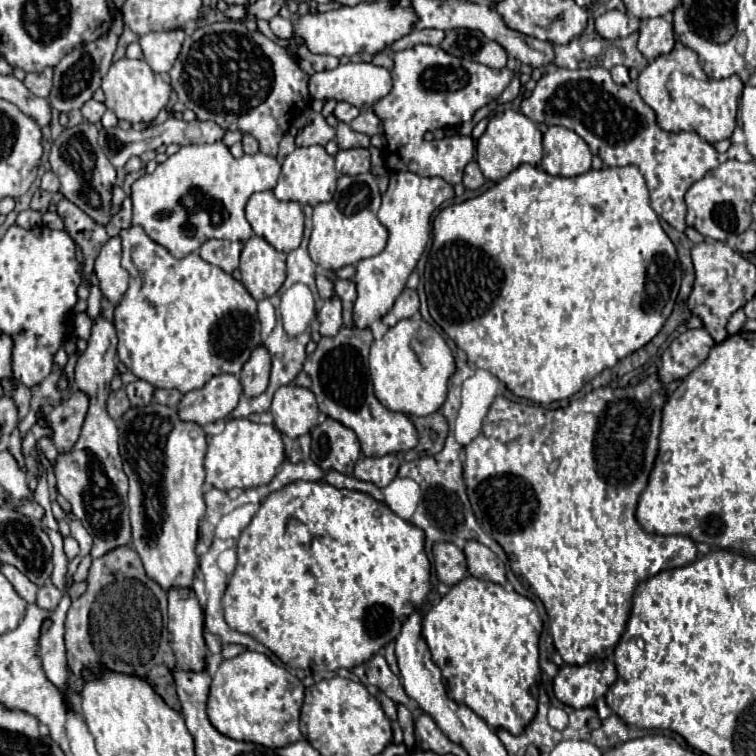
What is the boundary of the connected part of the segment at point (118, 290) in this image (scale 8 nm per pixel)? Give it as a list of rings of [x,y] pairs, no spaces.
[[[119,237],[109,239],[99,257],[95,259],[95,275],[99,279],[99,289],[111,305],[119,305],[123,293],[127,291],[127,271],[121,267],[121,243]]]

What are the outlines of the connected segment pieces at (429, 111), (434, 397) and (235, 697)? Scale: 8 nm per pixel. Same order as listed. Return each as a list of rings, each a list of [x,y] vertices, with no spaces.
[[[415,45],[393,53],[393,61],[393,89],[373,105],[373,111],[379,113],[383,129],[387,121],[387,125],[395,125],[399,137],[423,137],[427,131],[459,127],[471,119],[471,111],[475,113],[483,105],[495,101],[513,79],[513,71],[507,67],[491,69],[475,61],[463,61],[433,45]]]
[[[409,318],[393,325],[381,339],[373,341],[369,355],[369,371],[375,397],[389,411],[405,415],[431,415],[441,409],[447,399],[447,383],[455,373],[455,359],[443,335],[421,318]]]
[[[257,651],[223,659],[213,675],[207,701],[207,715],[215,729],[231,739],[259,743],[265,747],[285,747],[303,739],[299,731],[299,709],[303,703],[303,683]]]

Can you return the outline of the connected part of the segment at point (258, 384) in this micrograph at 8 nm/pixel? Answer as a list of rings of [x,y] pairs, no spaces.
[[[257,347],[255,353],[251,353],[251,359],[243,365],[243,371],[239,375],[243,395],[245,397],[257,397],[267,389],[271,373],[271,357],[265,347]]]

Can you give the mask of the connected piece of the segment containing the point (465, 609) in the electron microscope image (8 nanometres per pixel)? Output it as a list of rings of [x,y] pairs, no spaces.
[[[467,575],[463,581],[451,587],[451,591],[429,609],[423,619],[425,643],[431,651],[433,663],[441,669],[447,695],[459,703],[467,705],[477,713],[491,729],[505,729],[513,735],[521,735],[523,729],[533,721],[537,713],[537,695],[539,695],[539,635],[543,623],[537,613],[537,607],[531,599],[521,597],[512,585],[495,585],[491,581],[477,579]]]

